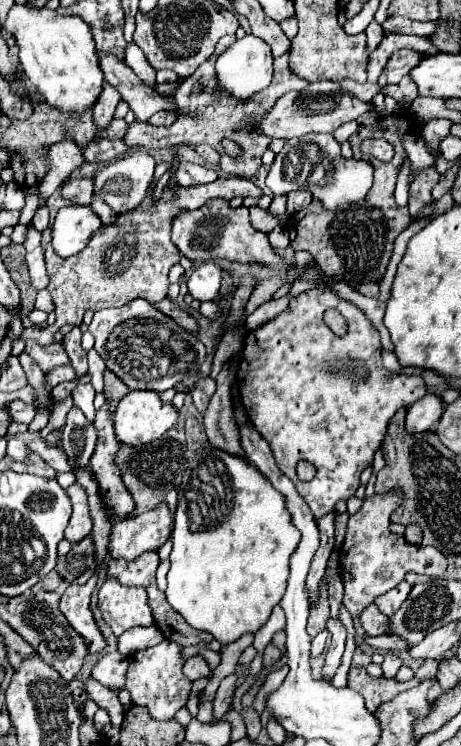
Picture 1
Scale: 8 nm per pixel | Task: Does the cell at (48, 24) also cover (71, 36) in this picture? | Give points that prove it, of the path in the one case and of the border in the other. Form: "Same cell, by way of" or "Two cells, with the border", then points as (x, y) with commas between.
Same cell, by way of (61, 30)

